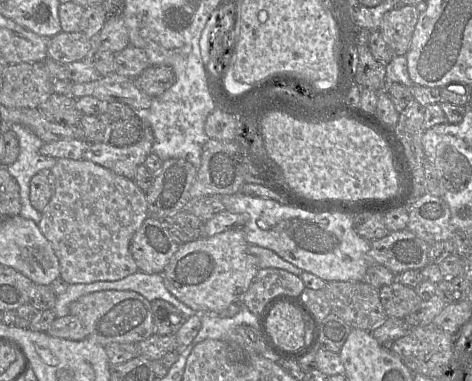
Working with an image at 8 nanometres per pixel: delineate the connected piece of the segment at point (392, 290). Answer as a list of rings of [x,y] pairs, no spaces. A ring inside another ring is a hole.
[[[399,281],[380,288],[379,295],[387,316],[399,319],[404,319],[422,302],[414,288]]]

